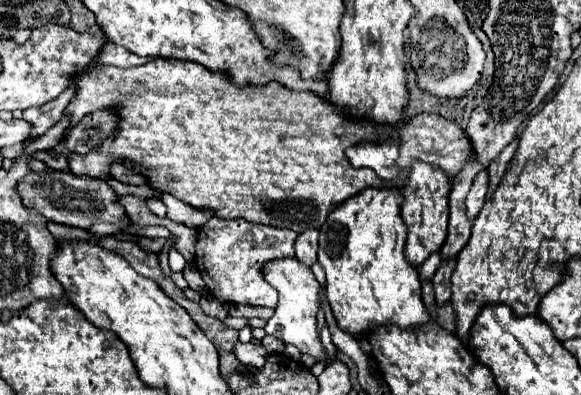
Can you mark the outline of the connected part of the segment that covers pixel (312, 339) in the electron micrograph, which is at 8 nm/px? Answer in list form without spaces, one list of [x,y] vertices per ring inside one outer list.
[[[287,256],[287,258],[265,264],[263,276],[279,294],[279,304],[275,308],[273,318],[265,326],[265,334],[277,336],[287,344],[297,346],[301,352],[307,352],[313,358],[323,360],[325,354],[323,354],[319,334],[317,334],[317,320],[315,320],[317,310],[319,310],[319,282],[315,280],[313,272],[305,268],[305,264],[299,264],[295,256]]]

